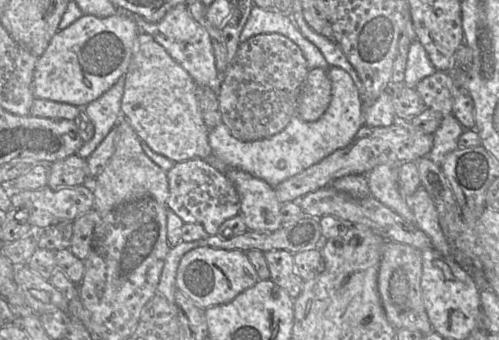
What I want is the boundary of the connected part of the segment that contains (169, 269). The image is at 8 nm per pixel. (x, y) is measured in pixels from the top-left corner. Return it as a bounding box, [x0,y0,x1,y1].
[157,239,207,302]

